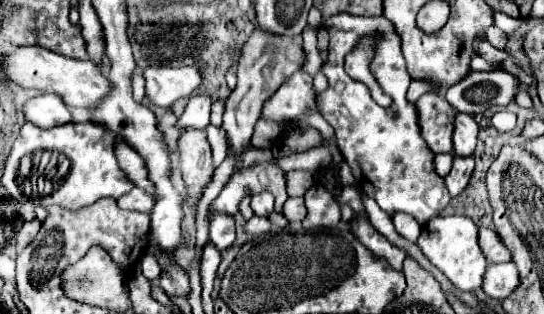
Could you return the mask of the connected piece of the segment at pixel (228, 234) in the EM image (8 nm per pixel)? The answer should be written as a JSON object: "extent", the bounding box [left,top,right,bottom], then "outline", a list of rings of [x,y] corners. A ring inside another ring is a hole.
{"extent":[210,215,236,249],"outline":[[[216,215],[214,221],[210,223],[210,243],[216,247],[216,249],[226,249],[234,243],[236,239],[236,225],[234,225],[234,217],[226,217],[226,215]]]}

